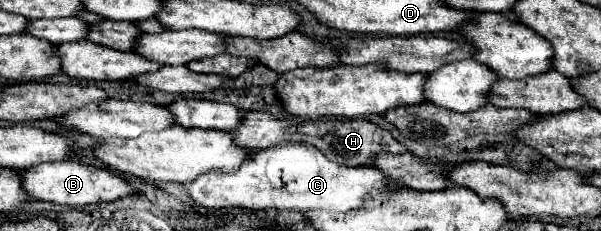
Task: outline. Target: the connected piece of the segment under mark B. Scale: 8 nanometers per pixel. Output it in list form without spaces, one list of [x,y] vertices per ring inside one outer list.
[[[58,161],[58,163],[42,163],[26,169],[18,169],[20,185],[30,199],[38,201],[52,201],[60,205],[88,205],[88,203],[106,203],[120,199],[128,193],[134,193],[128,181],[124,181],[118,173],[84,165],[78,161]]]

